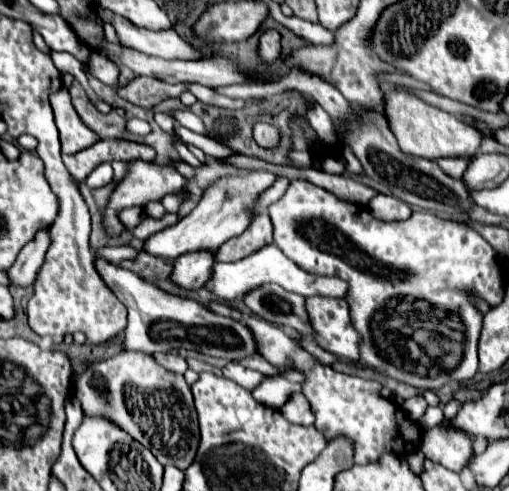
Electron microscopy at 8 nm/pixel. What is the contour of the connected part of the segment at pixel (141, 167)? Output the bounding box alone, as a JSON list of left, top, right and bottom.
[102,161,186,235]

